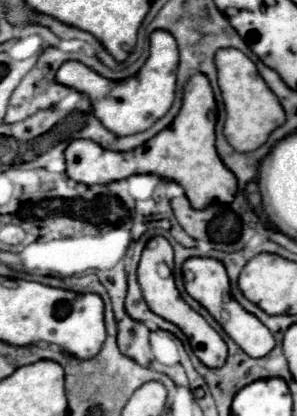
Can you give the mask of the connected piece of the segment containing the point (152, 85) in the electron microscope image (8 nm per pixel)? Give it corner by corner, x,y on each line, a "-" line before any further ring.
158,29
150,35
150,57
146,59
138,75
128,77
124,81
110,81
80,61
68,61
58,69
56,81
88,95
94,113
104,123
104,127
124,137
150,129
160,117
168,113
174,101
176,67
178,67
178,43
172,37
172,33

